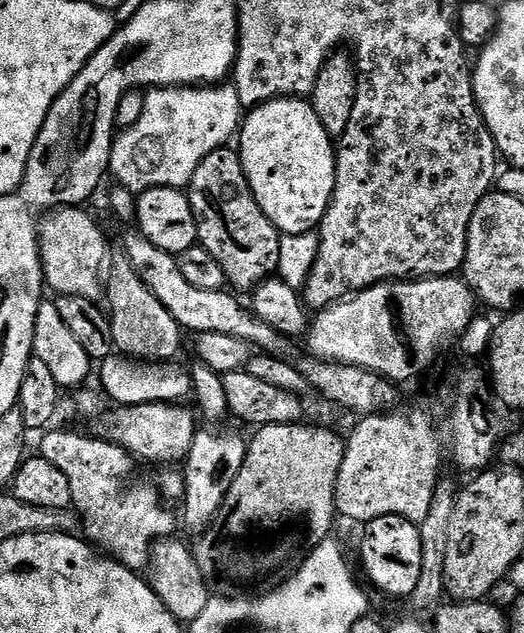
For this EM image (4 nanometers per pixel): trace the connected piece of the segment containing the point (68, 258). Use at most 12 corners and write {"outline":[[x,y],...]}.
{"outline":[[85,208],[39,222],[54,295],[100,299],[109,248]]}

